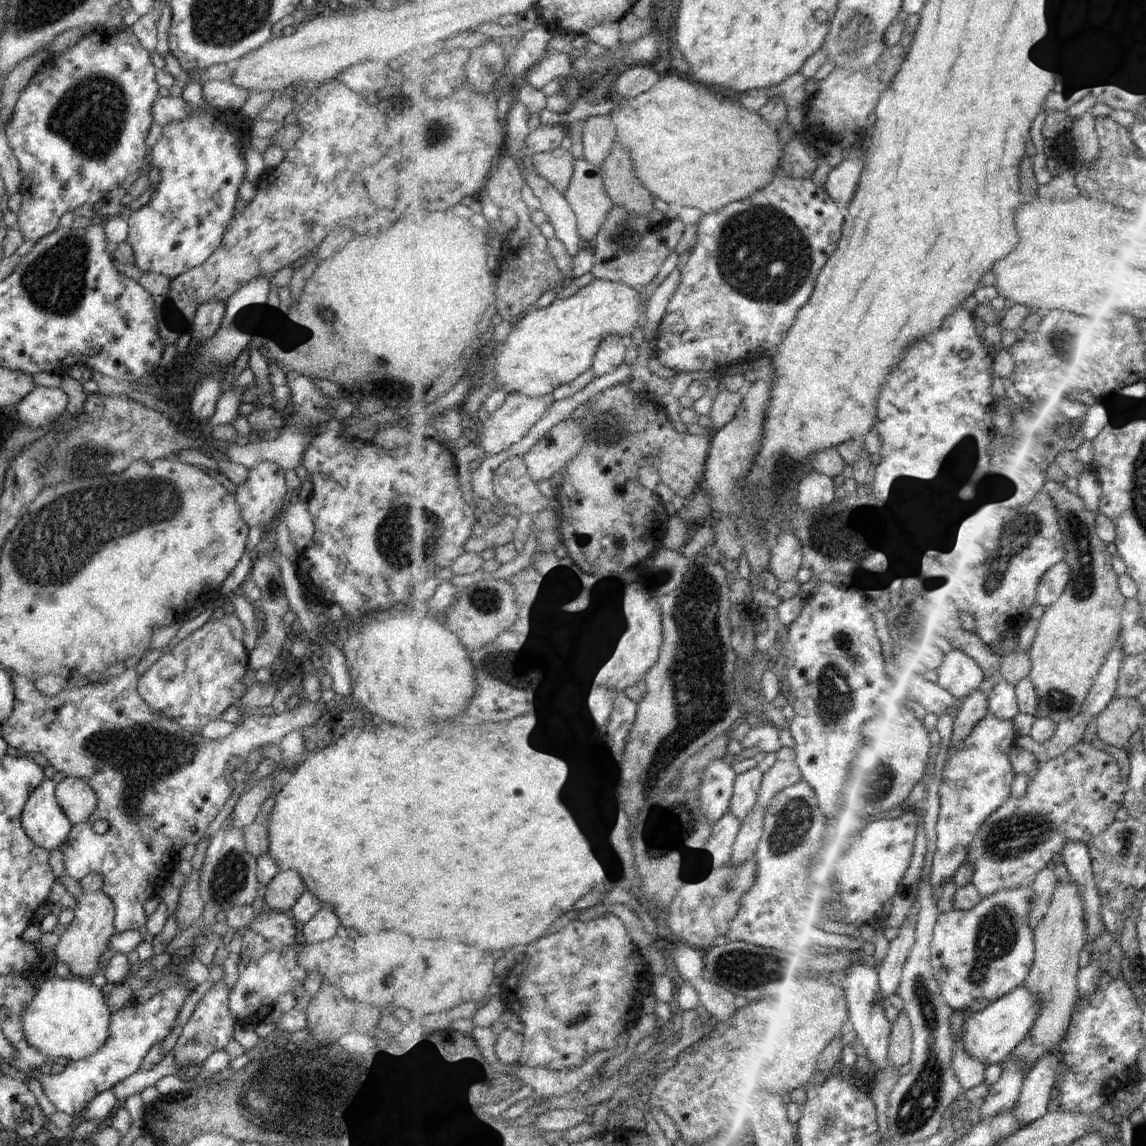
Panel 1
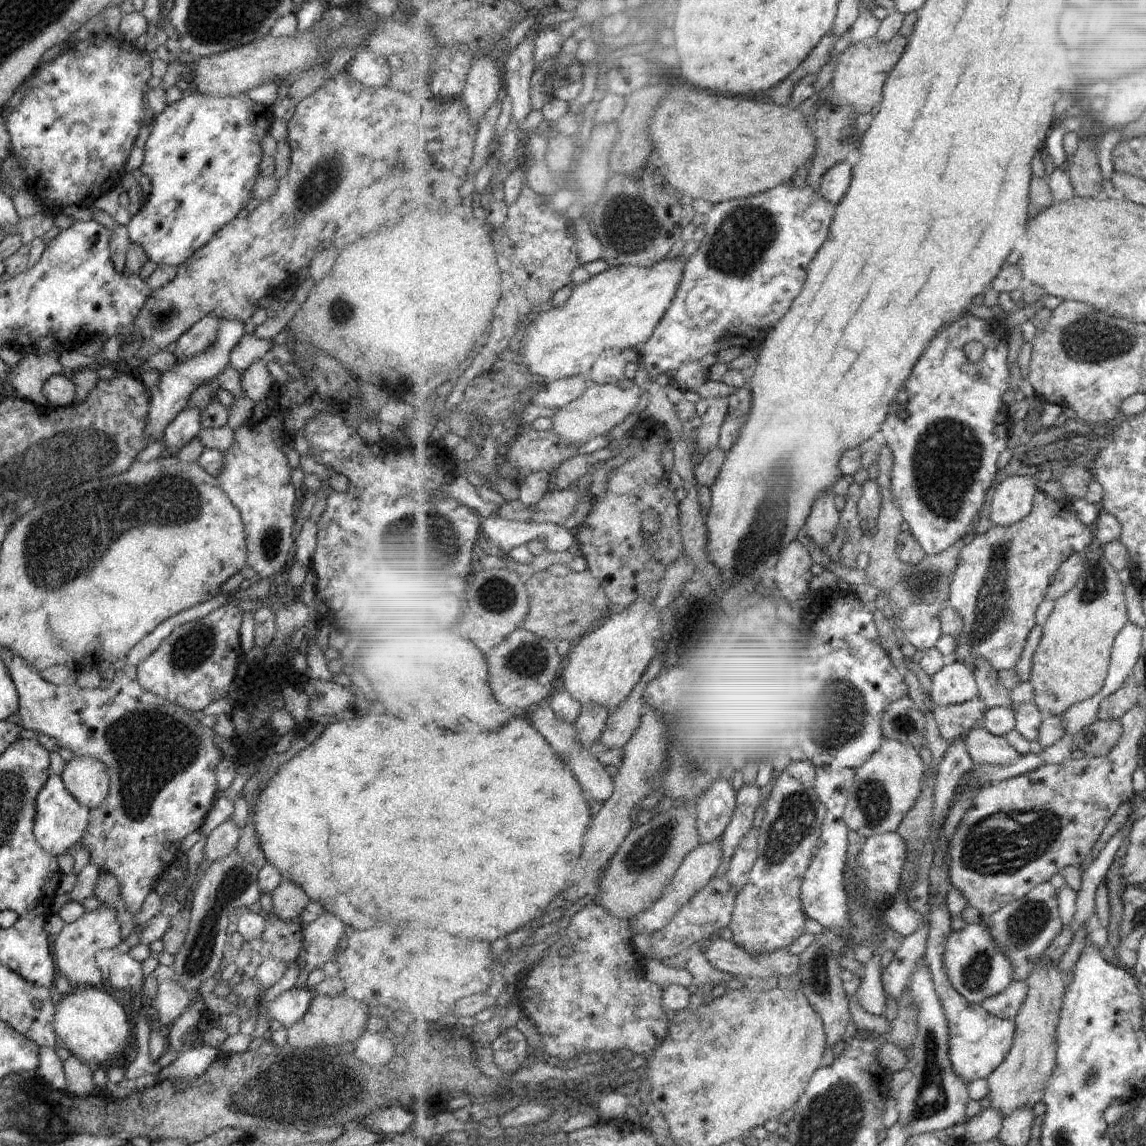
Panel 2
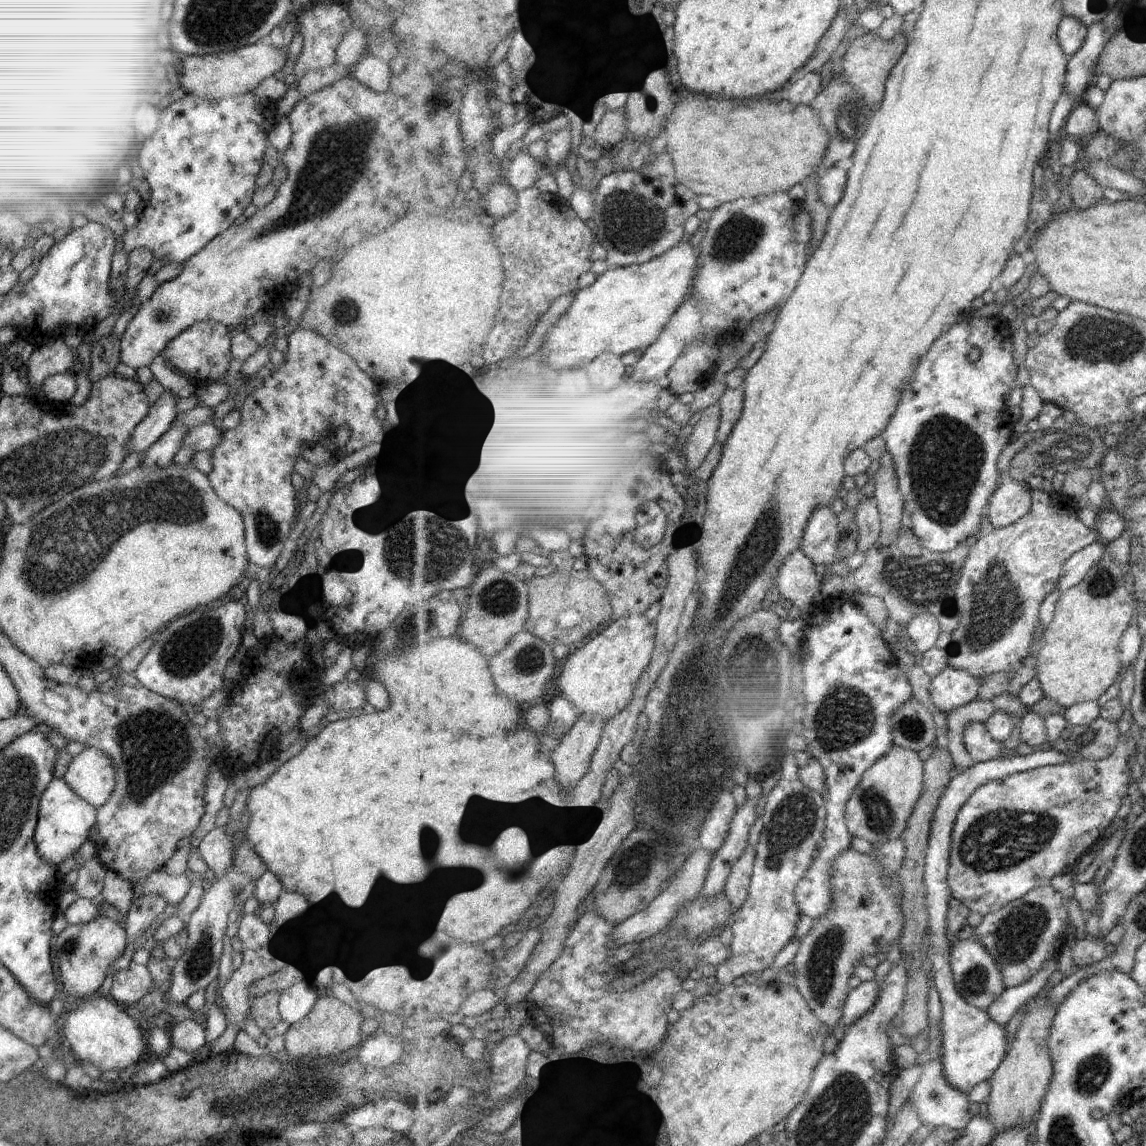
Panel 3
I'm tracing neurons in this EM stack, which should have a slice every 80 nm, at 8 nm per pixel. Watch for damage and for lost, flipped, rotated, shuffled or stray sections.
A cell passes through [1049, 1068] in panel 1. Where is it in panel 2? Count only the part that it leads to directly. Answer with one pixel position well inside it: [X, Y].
[1016, 1134]

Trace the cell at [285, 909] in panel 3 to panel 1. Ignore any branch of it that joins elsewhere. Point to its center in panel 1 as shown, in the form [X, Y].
[286, 887]

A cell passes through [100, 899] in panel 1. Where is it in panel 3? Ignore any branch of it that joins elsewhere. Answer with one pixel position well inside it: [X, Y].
[84, 952]

